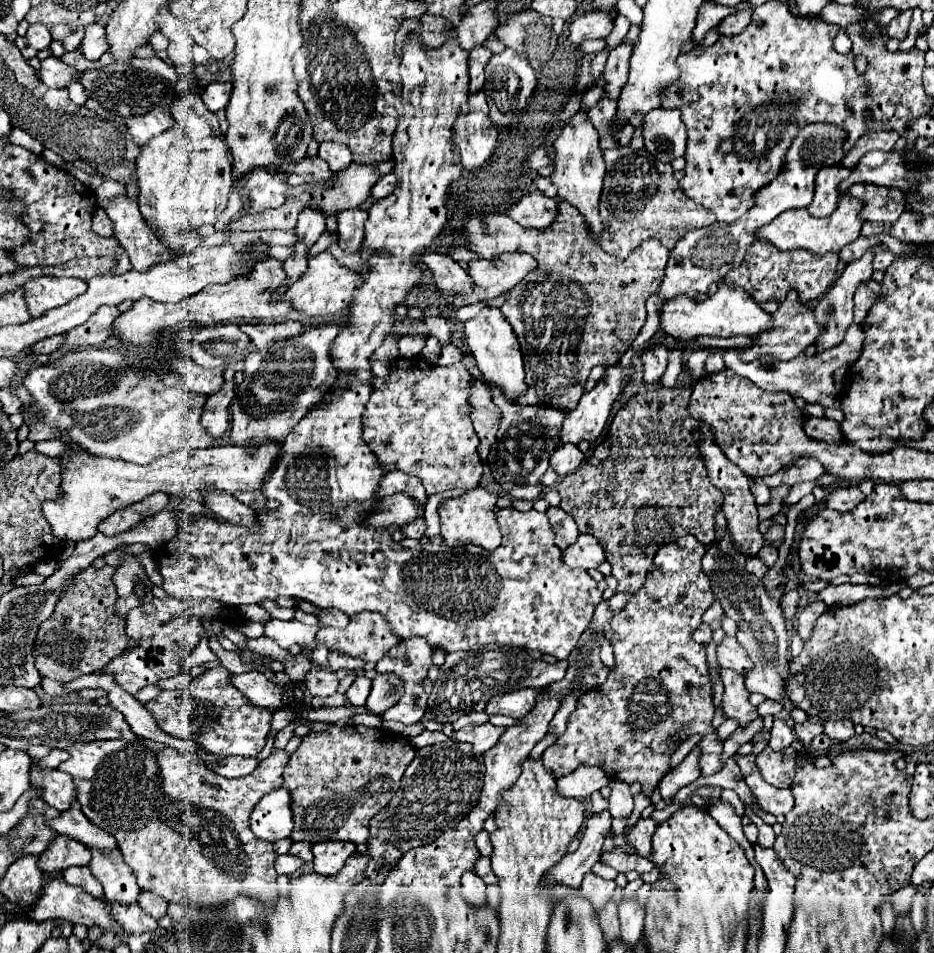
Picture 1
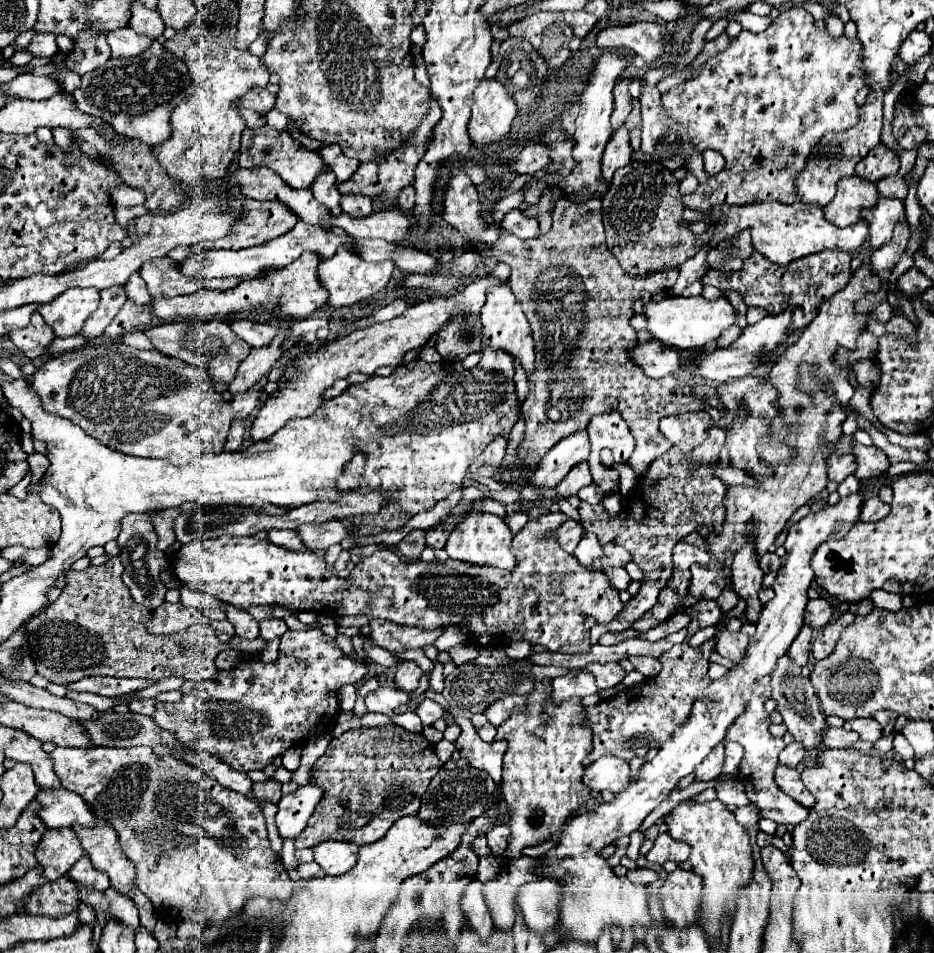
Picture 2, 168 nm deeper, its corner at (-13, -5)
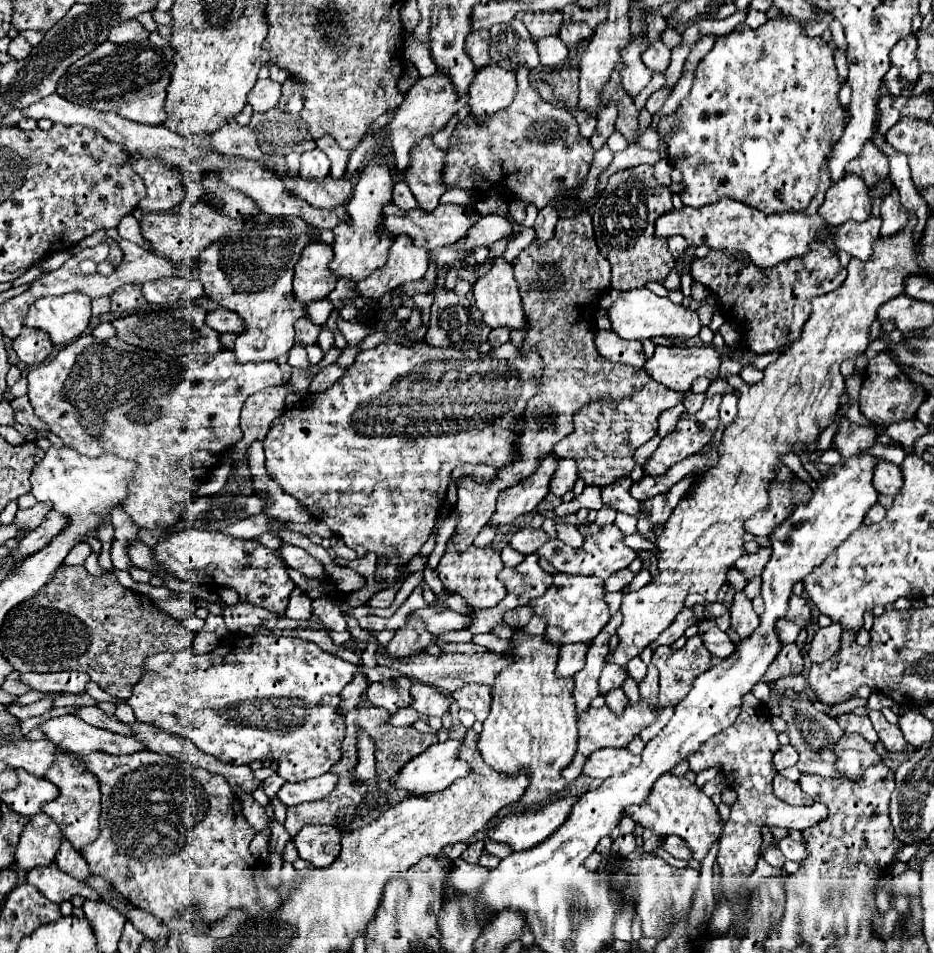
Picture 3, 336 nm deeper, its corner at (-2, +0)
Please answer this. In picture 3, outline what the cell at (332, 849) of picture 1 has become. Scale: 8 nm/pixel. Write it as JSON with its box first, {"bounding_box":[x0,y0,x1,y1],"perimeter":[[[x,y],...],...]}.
{"bounding_box":[294,825,340,867],"perimeter":[[[304,825],[294,837],[294,845],[302,859],[314,867],[326,867],[340,853],[338,829],[330,825]]]}

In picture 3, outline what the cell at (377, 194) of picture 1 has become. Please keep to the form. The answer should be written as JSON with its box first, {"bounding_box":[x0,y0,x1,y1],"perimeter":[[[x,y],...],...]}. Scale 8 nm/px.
{"bounding_box":[394,181,418,209],"perimeter":[[[398,181],[394,185],[394,205],[398,205],[400,209],[416,209],[418,207],[410,187],[404,181]]]}

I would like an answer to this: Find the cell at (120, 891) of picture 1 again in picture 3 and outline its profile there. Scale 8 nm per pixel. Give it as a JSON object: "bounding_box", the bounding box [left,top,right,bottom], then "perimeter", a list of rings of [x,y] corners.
{"bounding_box":[42,751,100,851],"perimeter":[[[62,751],[56,753],[54,763],[44,773],[44,777],[48,781],[52,781],[60,793],[54,801],[44,803],[42,811],[58,823],[62,835],[74,845],[74,849],[80,851],[82,845],[88,845],[98,835],[98,827],[100,827],[100,823],[98,823],[98,819],[100,819],[100,783],[94,777],[94,773],[90,773],[86,769],[84,761],[80,761],[76,757],[68,757]]]}

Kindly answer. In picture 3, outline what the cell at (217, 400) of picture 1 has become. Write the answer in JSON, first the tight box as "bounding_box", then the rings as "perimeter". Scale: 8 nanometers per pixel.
{"bounding_box":[174,213,314,363],"perimeter":[[[260,213],[254,219],[246,221],[240,231],[230,231],[220,241],[210,243],[198,257],[184,259],[178,263],[174,277],[186,277],[186,279],[198,279],[204,285],[204,293],[218,305],[236,311],[244,323],[246,331],[238,337],[234,353],[238,357],[238,363],[248,361],[274,361],[280,355],[286,355],[294,345],[294,323],[298,319],[310,319],[306,311],[306,303],[296,301],[292,279],[294,279],[294,265],[300,259],[302,249],[312,241],[310,235],[314,229],[300,217],[274,217]]]}

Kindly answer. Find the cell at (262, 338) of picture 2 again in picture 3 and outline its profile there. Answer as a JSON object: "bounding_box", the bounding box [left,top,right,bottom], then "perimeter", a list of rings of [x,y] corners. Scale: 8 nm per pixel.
{"bounding_box":[206,307,244,333],"perimeter":[[[218,307],[218,309],[208,311],[206,325],[210,325],[218,333],[226,333],[226,331],[242,333],[244,331],[242,317],[238,317],[238,313],[234,313],[234,311],[228,311],[226,307]]]}

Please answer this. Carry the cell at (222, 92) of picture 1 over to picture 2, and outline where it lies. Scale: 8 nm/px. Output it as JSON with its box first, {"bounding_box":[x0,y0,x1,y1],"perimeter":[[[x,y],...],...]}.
{"bounding_box":[235,88,275,114],"perimeter":[[[251,88],[241,100],[235,104],[237,108],[249,108],[259,114],[267,114],[275,106],[275,96],[269,94],[265,88]]]}

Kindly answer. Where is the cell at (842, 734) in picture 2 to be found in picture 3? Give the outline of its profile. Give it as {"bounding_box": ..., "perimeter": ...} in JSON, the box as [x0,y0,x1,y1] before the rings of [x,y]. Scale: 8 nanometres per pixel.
{"bounding_box":[834,733,882,781],"perimeter":[[[846,733],[846,737],[842,737],[834,749],[838,753],[838,771],[852,781],[858,781],[868,767],[882,761],[882,757],[874,751],[874,745],[856,733]]]}

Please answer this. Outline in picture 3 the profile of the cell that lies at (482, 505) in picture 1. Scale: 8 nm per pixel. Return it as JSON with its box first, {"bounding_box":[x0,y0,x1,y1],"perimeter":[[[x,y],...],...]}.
{"bounding_box":[438,541,506,611],"perimeter":[[[448,541],[446,553],[438,565],[438,577],[448,595],[460,595],[472,611],[480,611],[496,607],[506,597],[506,587],[498,579],[502,567],[504,565],[500,553],[492,545],[486,549],[478,549],[472,545],[466,553],[450,553],[450,541]]]}

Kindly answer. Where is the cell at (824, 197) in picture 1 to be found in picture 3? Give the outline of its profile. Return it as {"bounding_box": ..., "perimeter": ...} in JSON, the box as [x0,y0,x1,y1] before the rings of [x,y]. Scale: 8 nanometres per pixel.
{"bounding_box":[818,175,872,227],"perimeter":[[[846,175],[842,181],[836,181],[826,191],[826,201],[818,209],[820,217],[836,227],[848,219],[866,221],[872,211],[872,195],[868,185],[864,185],[862,177]]]}

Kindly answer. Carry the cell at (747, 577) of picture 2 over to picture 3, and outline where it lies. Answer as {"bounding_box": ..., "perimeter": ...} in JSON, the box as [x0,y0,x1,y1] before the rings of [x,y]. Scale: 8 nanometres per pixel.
{"bounding_box":[730,591,760,639],"perimeter":[[[742,591],[736,593],[730,615],[732,615],[732,625],[730,627],[740,635],[740,639],[756,633],[756,629],[760,625],[760,617],[754,613],[752,603],[746,599],[746,595]]]}

